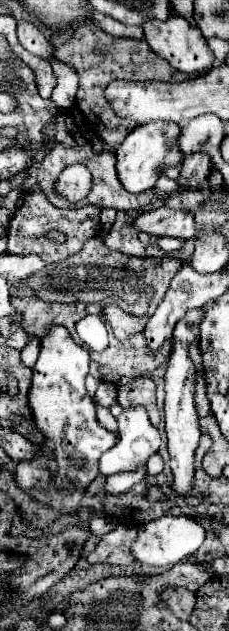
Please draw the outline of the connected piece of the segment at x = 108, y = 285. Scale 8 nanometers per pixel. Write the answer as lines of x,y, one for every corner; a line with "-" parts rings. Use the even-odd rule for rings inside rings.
93,237
89,239
83,249
71,257
67,257
65,261
59,261
59,263
53,263
49,267
43,267
41,271
33,273
29,279
23,281
25,287
29,287
39,299
43,301
57,301
57,303
73,303
73,301
80,301
86,303
96,303
103,301
109,296
117,296
120,294
120,291
124,289
124,283
145,283
149,281
149,285
155,287
155,299
153,303
159,303
165,295
165,291
169,289
169,283
173,279
173,273
179,271
179,259
155,259
149,263
149,257
131,257
131,255
123,255
123,253
113,253
113,263
111,263
111,249
105,247
105,243
99,239
99,237

